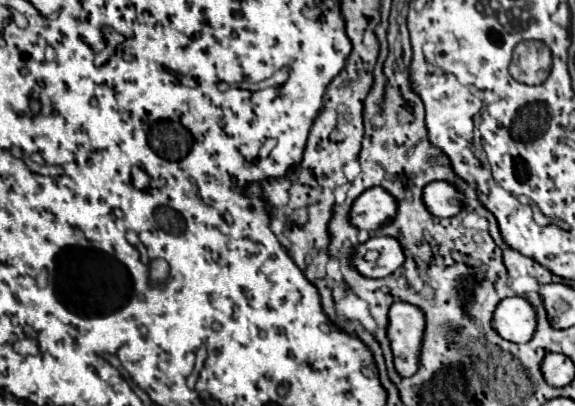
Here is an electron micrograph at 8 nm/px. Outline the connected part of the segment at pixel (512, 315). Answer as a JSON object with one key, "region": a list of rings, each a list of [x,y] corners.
{"region":[[[504,298],[494,312],[494,328],[510,342],[524,344],[536,332],[536,308],[528,298]]]}

